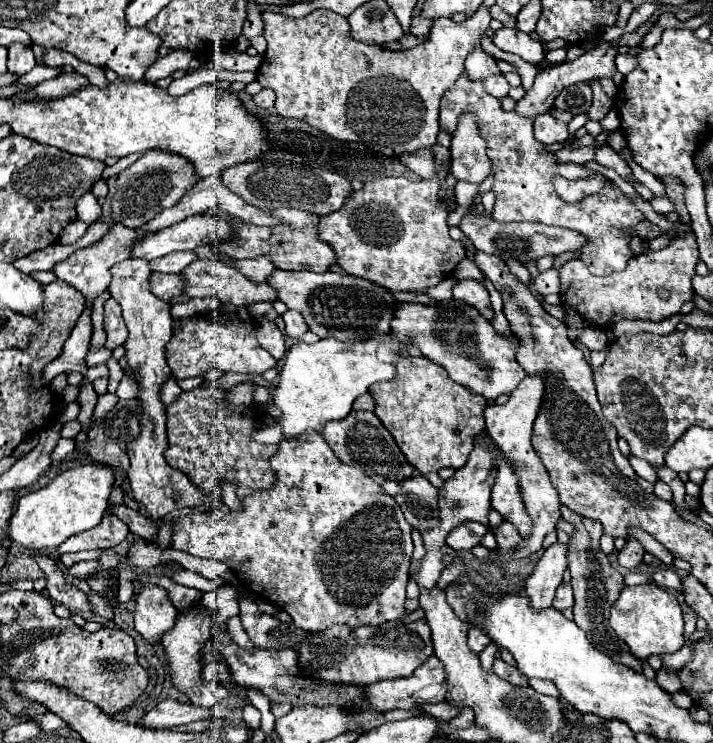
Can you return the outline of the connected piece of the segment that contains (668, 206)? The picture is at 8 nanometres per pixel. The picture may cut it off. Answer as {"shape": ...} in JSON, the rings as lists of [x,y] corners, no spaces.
{"shape":[[[668,197],[654,198],[650,201],[650,203],[655,212],[662,215],[675,211],[674,204]]]}

